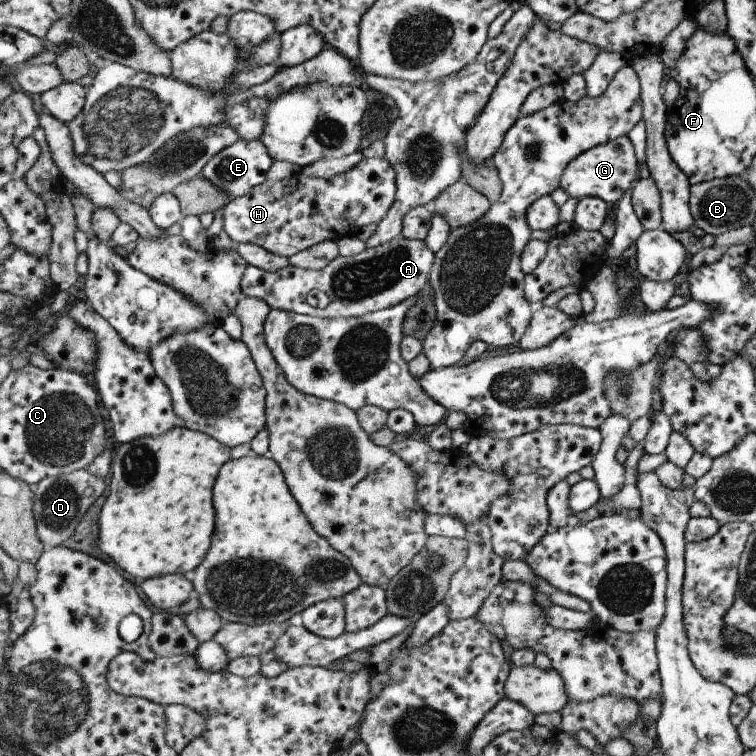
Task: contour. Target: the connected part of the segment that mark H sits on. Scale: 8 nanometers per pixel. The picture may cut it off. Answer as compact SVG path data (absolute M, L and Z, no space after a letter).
M386 156L379 158L368 158L363 157L361 162L354 166L351 170L344 172L343 174L338 174L337 177L333 177L330 179L324 179L319 177L308 177L303 174L303 172L299 172L292 176L291 178L283 179L282 181L265 181L263 184L257 185L254 189L251 189L249 194L245 196L236 198L231 202L227 203L225 208L223 208L224 212L224 223L226 231L229 233L229 236L233 241L238 243L255 243L267 250L270 250L273 254L281 255L284 257L291 258L295 256L298 252L307 250L312 246L318 245L319 243L330 241L331 239L335 241L339 241L342 236L346 236L349 234L354 234L357 229L360 229L361 226L369 226L369 224L378 225L386 216L387 213L390 212L390 208L394 205L395 199L397 197L398 192L398 184L397 184L397 174L394 166L388 161Z

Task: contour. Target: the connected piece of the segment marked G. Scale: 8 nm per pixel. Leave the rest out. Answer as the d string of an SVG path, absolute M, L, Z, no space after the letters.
M623 135L579 154L563 173L561 188L569 194L569 198L597 197L611 205L627 196L629 188L637 178L636 168L633 146L627 135Z

